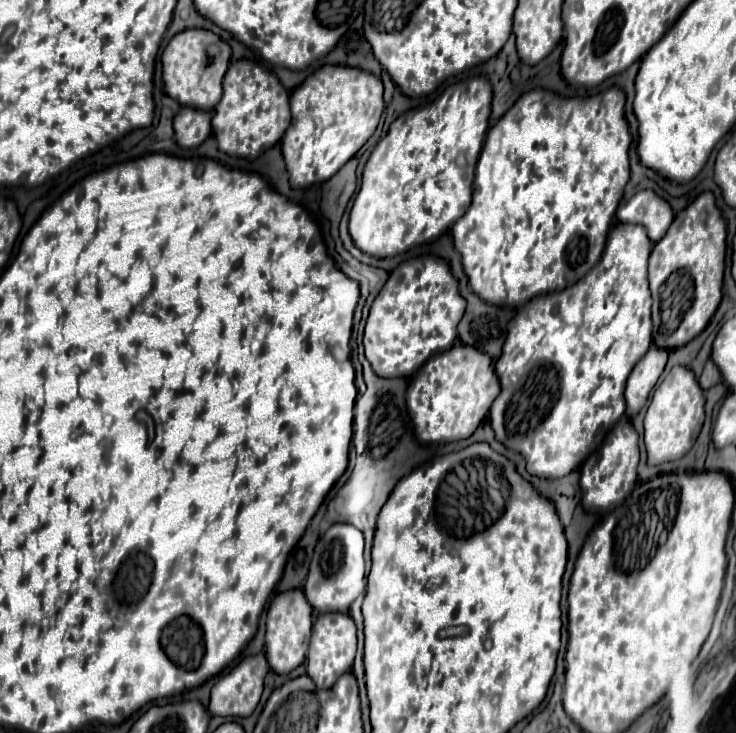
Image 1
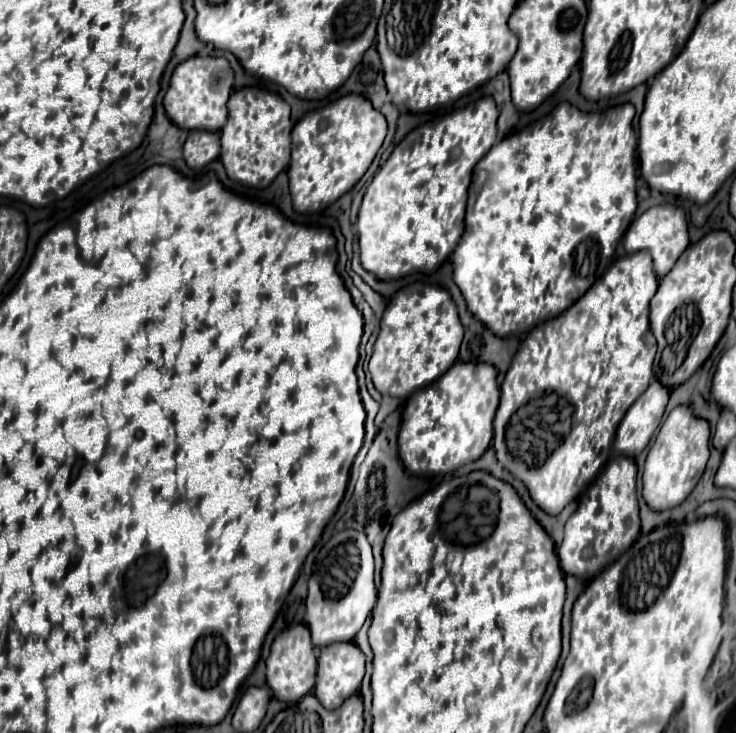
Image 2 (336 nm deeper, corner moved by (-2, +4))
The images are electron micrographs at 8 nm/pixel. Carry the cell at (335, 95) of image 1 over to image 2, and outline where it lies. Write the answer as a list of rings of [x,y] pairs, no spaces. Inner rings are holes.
[[[344,95],[322,109],[306,113],[292,129],[292,161],[288,167],[292,205],[298,213],[320,211],[366,173],[386,137],[386,117],[364,95]]]

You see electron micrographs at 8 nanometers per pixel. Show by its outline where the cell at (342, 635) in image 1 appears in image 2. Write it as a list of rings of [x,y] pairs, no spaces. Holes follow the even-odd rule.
[[[352,641],[330,643],[320,649],[314,695],[326,709],[336,709],[354,695],[364,677],[364,653]]]

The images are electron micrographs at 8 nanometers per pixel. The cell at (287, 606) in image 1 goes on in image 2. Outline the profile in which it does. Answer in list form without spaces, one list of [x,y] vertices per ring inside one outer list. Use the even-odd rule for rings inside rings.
[[[296,625],[276,635],[266,659],[266,683],[274,691],[274,697],[286,703],[298,701],[302,699],[302,695],[310,693],[316,683],[316,653],[306,625]]]

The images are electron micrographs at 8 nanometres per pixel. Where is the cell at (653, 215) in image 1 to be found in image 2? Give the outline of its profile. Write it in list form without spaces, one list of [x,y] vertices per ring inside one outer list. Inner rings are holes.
[[[656,205],[650,207],[648,211],[644,211],[640,217],[636,217],[630,225],[630,229],[624,235],[624,249],[628,253],[640,251],[640,249],[648,249],[652,259],[654,259],[654,271],[658,273],[658,277],[666,275],[666,271],[670,271],[670,267],[674,267],[678,255],[688,247],[690,239],[688,239],[688,225],[686,225],[686,213],[684,209],[676,207],[676,205]]]

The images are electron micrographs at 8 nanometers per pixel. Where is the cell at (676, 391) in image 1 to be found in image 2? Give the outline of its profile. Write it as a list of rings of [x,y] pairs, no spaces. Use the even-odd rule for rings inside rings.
[[[676,405],[670,415],[666,417],[666,421],[662,423],[650,451],[644,463],[644,489],[642,489],[642,497],[644,501],[656,509],[670,509],[680,505],[688,493],[694,489],[694,485],[698,483],[706,461],[708,461],[708,439],[710,439],[710,425],[706,419],[696,417],[690,405]]]

